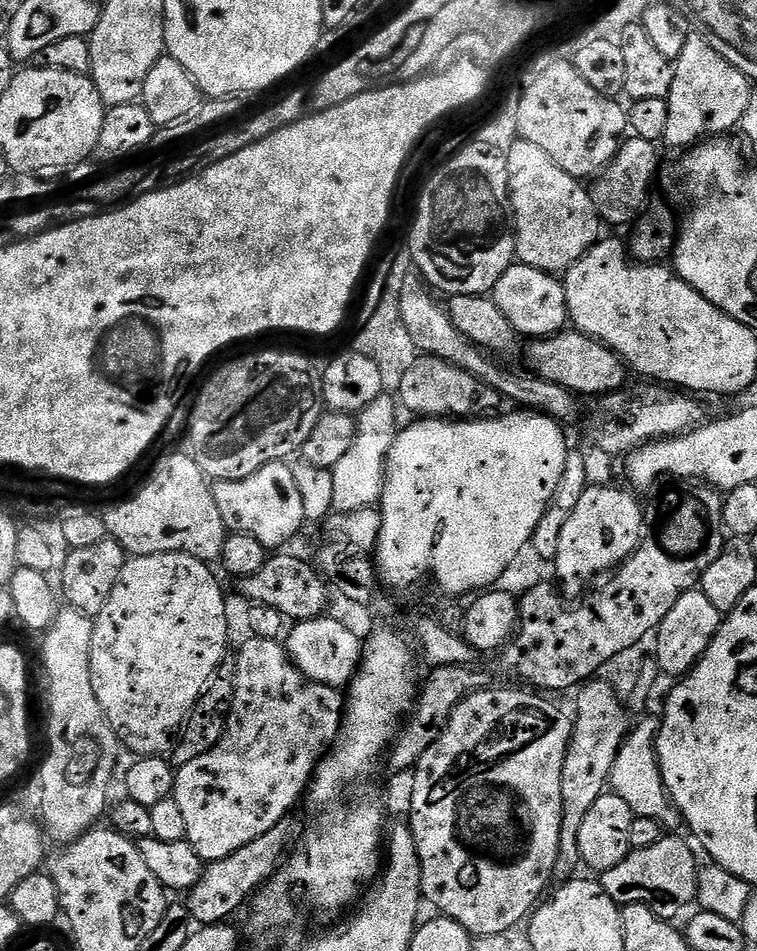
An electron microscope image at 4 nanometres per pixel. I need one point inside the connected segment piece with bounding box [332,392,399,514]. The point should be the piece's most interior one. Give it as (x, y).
(359, 477)

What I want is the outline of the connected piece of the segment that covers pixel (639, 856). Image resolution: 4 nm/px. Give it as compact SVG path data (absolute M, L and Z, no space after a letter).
M676 834L665 835L664 839L654 842L649 848L637 848L628 853L628 857L618 866L606 870L602 874L602 883L606 894L614 898L614 902L621 906L625 904L646 904L654 910L654 914L661 916L663 920L671 921L688 903L696 900L696 874L698 863L692 848L684 840L679 840Z

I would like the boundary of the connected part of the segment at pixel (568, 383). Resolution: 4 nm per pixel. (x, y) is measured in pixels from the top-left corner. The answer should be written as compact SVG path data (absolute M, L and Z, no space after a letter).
M565 330L554 336L545 336L531 341L528 348L528 364L533 373L544 380L554 382L581 397L599 398L625 387L629 369L612 348L608 348L600 340L593 340L584 332Z

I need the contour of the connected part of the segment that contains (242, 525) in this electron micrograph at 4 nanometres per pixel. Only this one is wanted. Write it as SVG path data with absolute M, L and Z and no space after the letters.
M277 462L262 466L250 478L245 480L218 480L212 484L214 502L218 506L218 514L222 514L222 522L229 533L241 532L250 534L250 538L258 538L262 546L269 550L280 550L283 544L288 544L300 532L300 527L306 524L303 512L302 493L295 482L293 465L288 462Z

